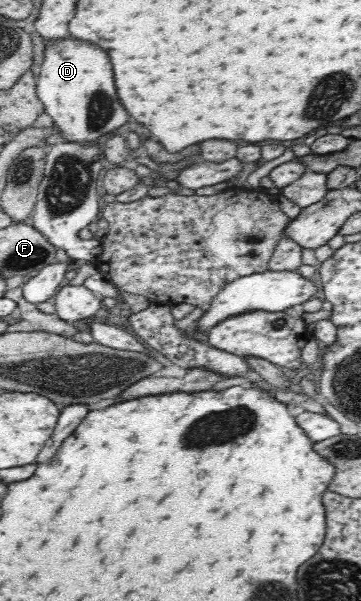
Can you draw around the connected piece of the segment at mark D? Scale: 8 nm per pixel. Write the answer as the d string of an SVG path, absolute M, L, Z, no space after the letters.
M70 36L49 39L45 43L44 60L36 81L36 94L44 111L51 115L65 142L90 145L129 121L129 115L115 93L109 57L95 45L87 45Z

